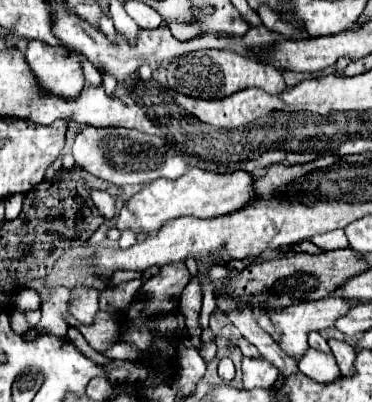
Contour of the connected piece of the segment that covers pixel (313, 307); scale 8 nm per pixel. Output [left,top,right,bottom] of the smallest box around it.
[269,296,351,362]

